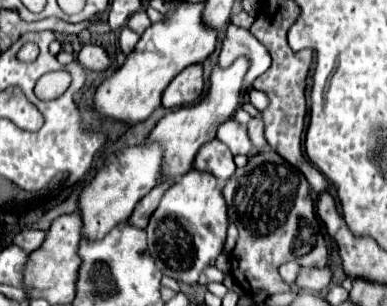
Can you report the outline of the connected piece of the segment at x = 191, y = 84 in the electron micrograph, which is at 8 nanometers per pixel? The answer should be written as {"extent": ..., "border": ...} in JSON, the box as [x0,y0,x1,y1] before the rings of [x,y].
{"extent":[163,63,203,109],"border":[[[199,63],[185,67],[163,91],[163,107],[177,109],[197,101],[203,91],[203,69]]]}

